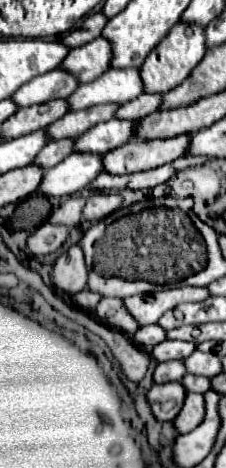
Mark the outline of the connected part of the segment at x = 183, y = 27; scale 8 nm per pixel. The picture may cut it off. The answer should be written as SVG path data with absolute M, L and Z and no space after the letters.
M178 21L170 29L168 37L164 37L164 41L160 41L160 45L156 45L156 49L152 49L152 53L146 57L144 65L140 67L144 91L146 93L168 93L168 89L174 89L176 85L180 85L180 81L184 81L184 77L188 77L188 73L194 69L194 65L204 57L204 51L206 51L204 27L200 29L200 25L196 25L196 23Z

